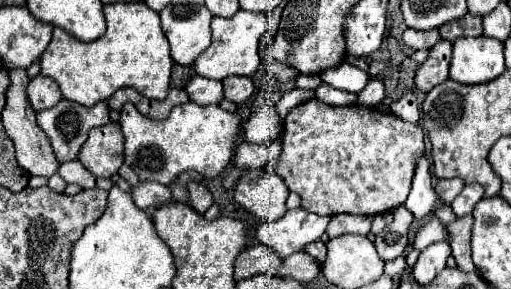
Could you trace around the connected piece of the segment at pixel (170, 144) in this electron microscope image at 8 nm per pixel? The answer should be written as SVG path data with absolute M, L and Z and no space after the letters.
M194 102L178 104L166 120L150 120L142 116L134 104L126 104L120 112L120 128L124 134L124 162L140 180L170 184L180 172L196 170L204 178L218 178L234 156L234 140L240 130L240 116L220 106L200 106Z

